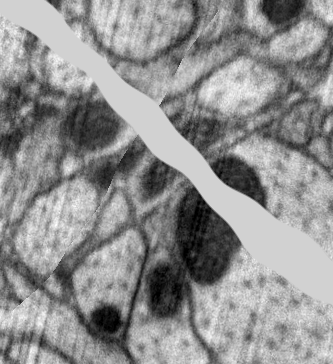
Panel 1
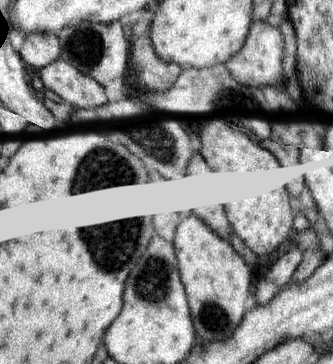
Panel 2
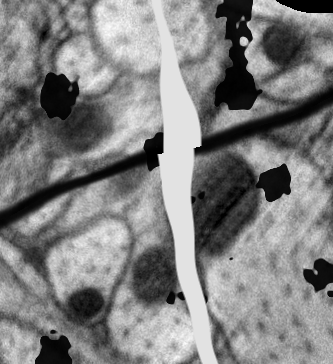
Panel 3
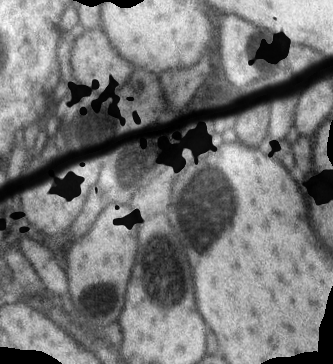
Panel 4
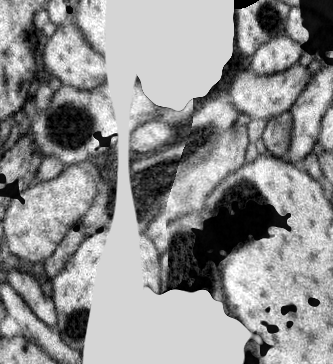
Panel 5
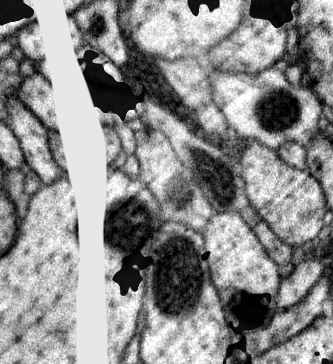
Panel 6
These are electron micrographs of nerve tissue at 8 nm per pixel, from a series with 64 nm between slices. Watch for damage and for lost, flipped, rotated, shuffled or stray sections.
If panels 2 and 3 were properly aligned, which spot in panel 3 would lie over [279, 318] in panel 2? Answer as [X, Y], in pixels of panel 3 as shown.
[17, 300]

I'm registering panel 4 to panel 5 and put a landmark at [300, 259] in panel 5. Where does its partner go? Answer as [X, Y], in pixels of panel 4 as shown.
[264, 258]

